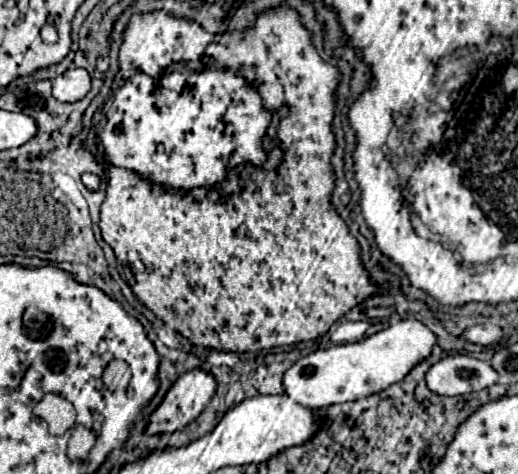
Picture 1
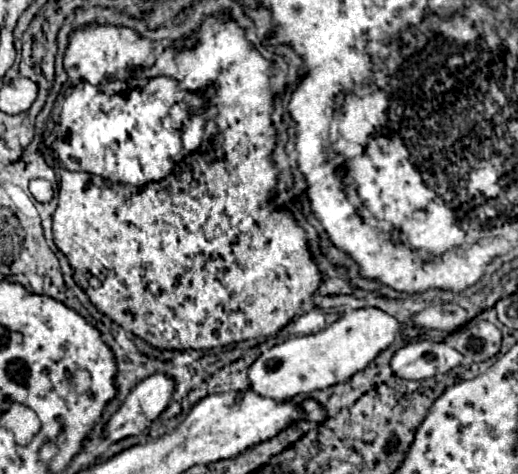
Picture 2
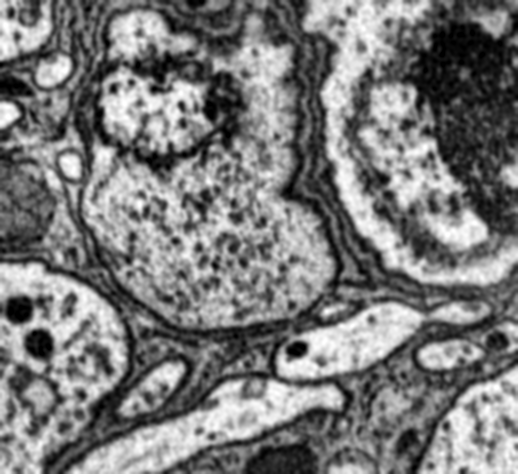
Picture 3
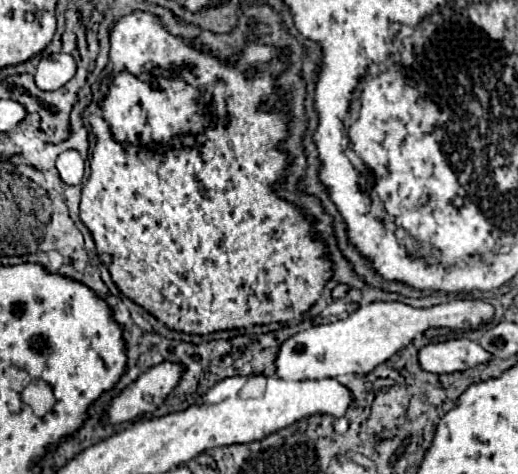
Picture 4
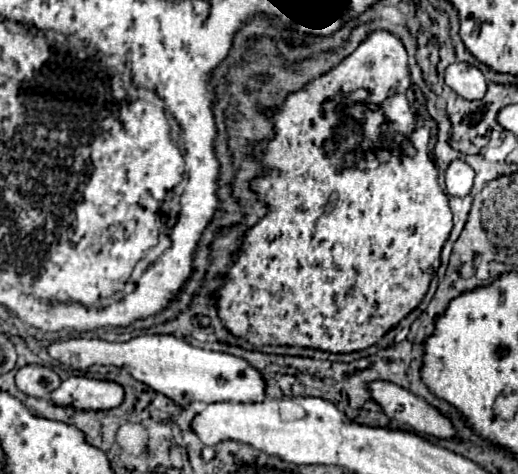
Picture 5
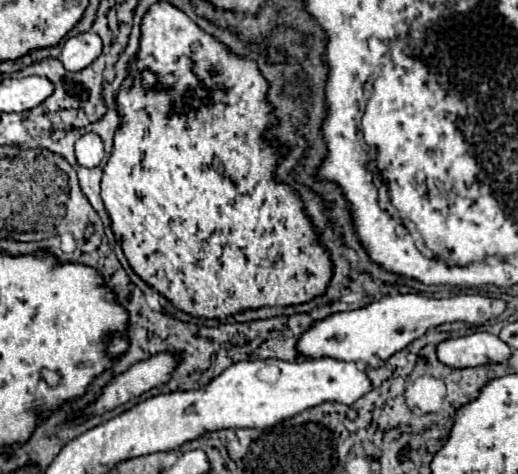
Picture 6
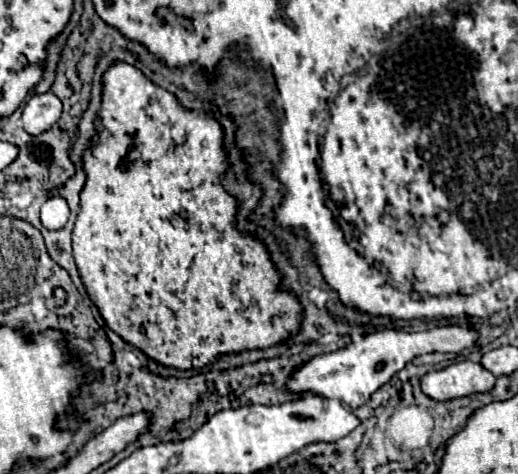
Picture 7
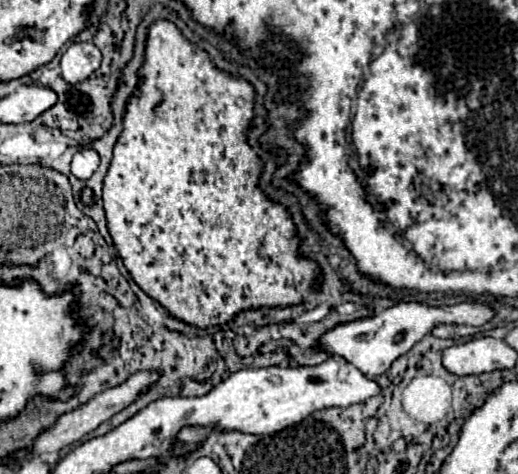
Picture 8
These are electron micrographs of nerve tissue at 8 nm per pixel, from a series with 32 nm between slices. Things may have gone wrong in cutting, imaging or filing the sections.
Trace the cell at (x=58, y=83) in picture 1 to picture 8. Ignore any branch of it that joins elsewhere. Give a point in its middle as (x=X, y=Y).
(x=81, y=61)

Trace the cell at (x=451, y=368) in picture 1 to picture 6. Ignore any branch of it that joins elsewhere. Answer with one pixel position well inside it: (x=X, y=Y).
(x=478, y=349)

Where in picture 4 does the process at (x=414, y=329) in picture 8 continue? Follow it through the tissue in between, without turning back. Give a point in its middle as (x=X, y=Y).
(x=375, y=332)

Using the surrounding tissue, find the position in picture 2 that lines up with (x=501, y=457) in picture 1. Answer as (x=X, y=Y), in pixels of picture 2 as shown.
(x=469, y=437)

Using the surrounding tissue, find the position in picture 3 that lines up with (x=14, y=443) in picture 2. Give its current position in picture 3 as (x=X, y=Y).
(x=32, y=416)

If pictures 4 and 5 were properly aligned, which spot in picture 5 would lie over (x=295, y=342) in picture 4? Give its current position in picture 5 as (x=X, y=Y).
(x=246, y=367)

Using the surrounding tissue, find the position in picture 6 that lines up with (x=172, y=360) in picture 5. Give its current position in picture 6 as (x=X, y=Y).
(x=385, y=318)

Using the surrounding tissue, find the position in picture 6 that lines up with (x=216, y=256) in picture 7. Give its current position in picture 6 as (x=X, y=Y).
(x=245, y=208)

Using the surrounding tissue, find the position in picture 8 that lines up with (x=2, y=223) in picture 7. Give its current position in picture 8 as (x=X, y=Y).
(x=33, y=168)

